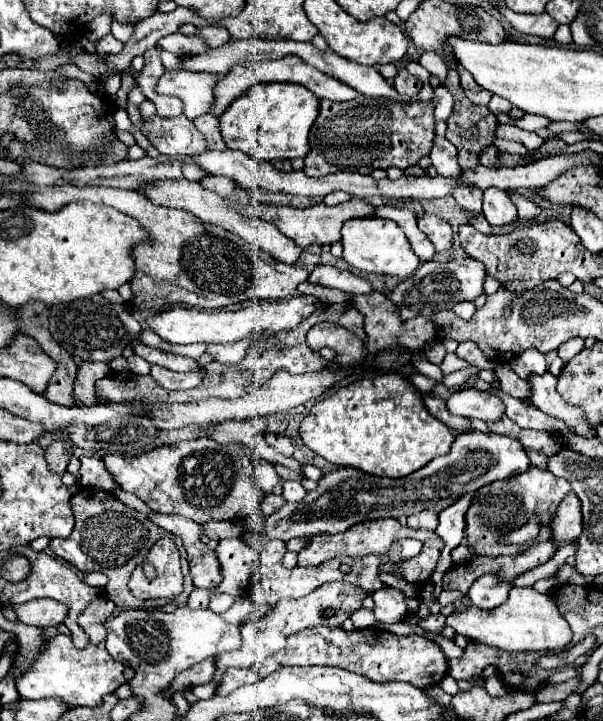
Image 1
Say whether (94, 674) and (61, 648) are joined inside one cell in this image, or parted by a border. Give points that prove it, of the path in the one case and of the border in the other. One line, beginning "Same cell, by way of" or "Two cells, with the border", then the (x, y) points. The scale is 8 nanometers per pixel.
Same cell, by way of (76, 667)

